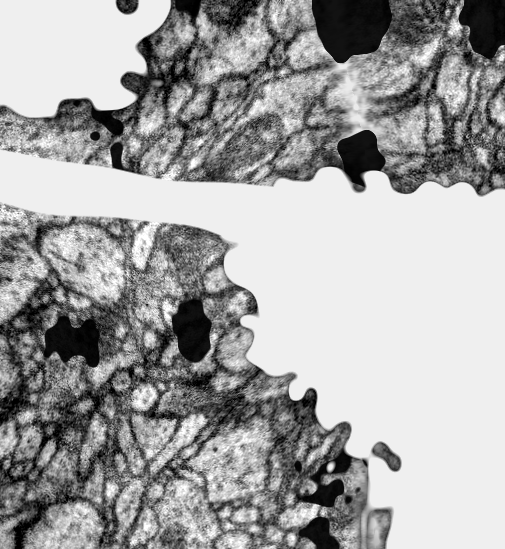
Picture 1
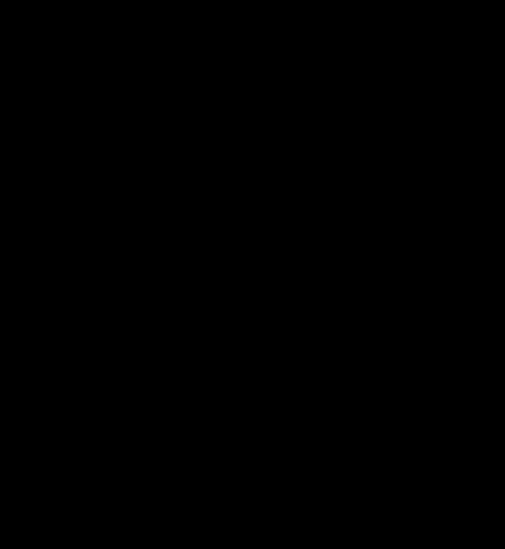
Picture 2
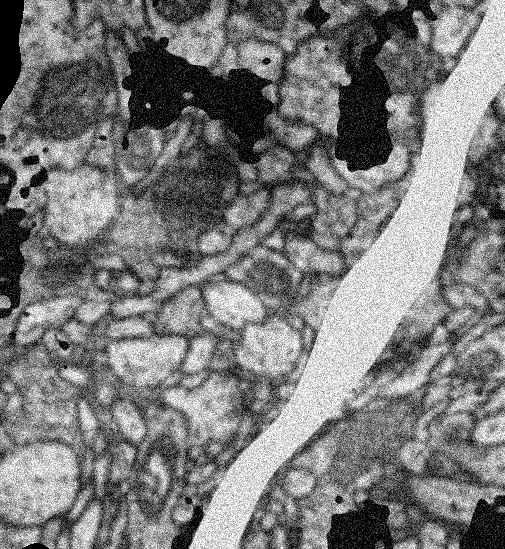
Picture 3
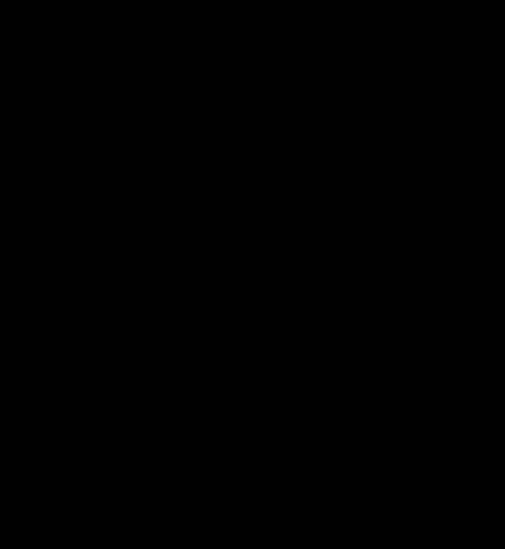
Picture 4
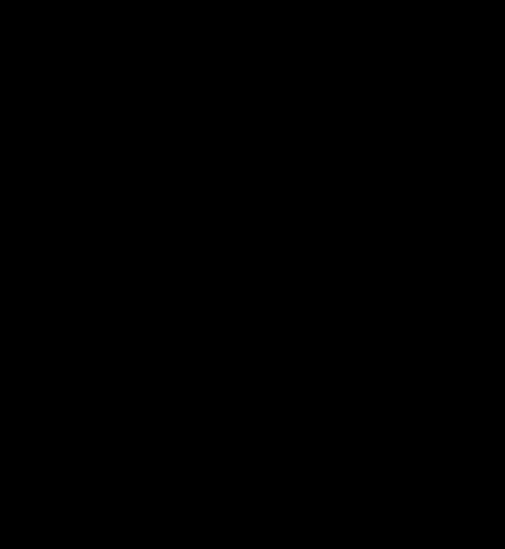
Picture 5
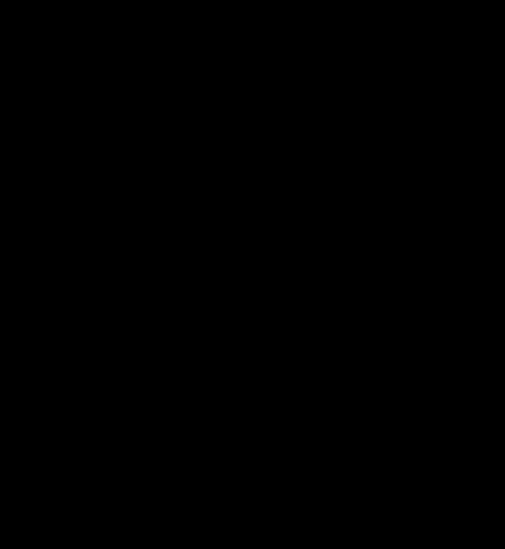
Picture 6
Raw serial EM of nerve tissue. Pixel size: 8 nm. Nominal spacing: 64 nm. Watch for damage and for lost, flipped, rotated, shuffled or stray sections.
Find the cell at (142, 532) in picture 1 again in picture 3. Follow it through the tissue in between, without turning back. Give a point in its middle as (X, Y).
(123, 455)

